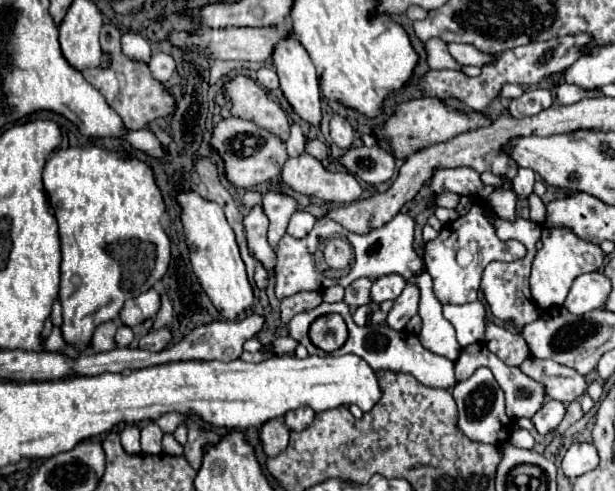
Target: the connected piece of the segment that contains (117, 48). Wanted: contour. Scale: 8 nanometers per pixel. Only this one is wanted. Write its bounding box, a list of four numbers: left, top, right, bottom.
[81,25,175,131]

